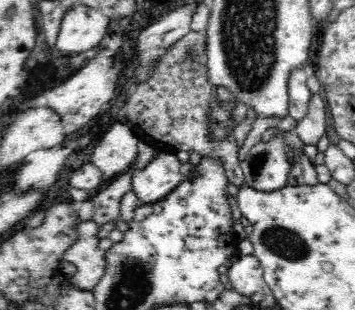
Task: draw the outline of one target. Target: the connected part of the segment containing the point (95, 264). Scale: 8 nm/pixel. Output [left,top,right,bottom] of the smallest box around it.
[62,220,104,292]

